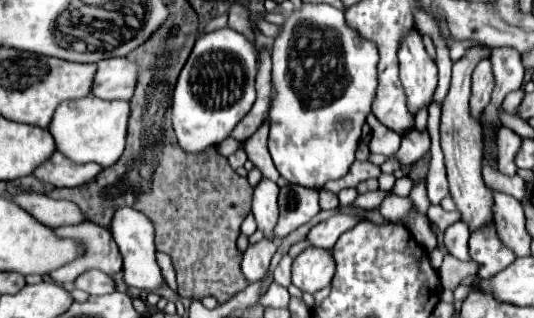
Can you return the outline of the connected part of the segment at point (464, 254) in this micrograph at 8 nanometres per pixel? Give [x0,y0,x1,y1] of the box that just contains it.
[445,223,469,261]

